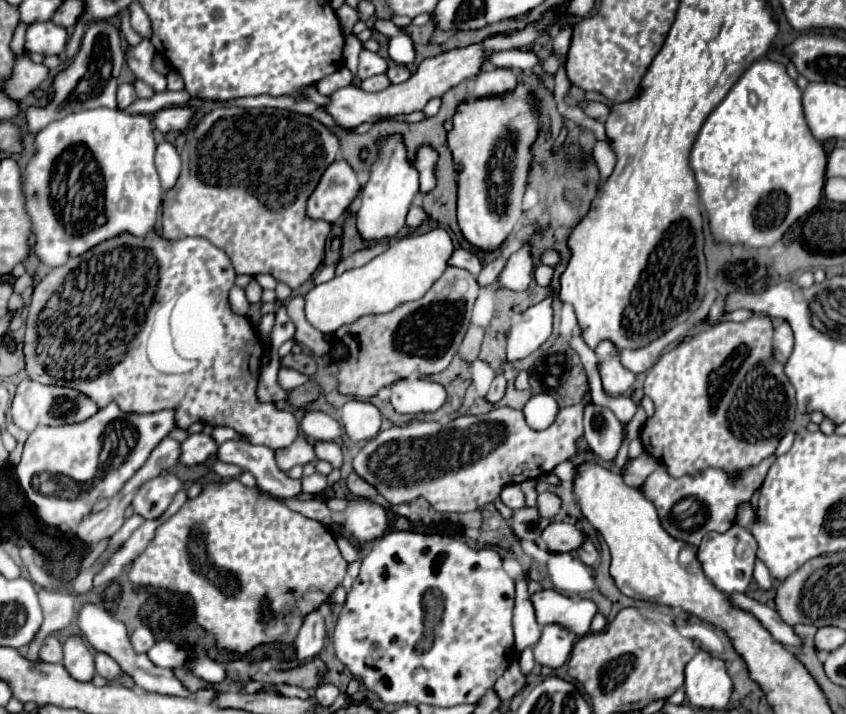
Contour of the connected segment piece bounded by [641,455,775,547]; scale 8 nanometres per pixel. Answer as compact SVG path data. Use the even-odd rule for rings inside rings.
M775 455L763 459L759 465L753 465L749 469L727 473L723 469L705 469L697 475L683 475L679 479L671 477L667 473L665 465L659 465L641 485L643 495L655 505L663 529L689 545L699 547L701 539L709 531L725 533L733 523L737 515L737 507L743 503L749 503L753 493L761 487L771 463L775 461ZM737 475L737 477L733 477ZM743 475L747 475L747 481L743 481Z

